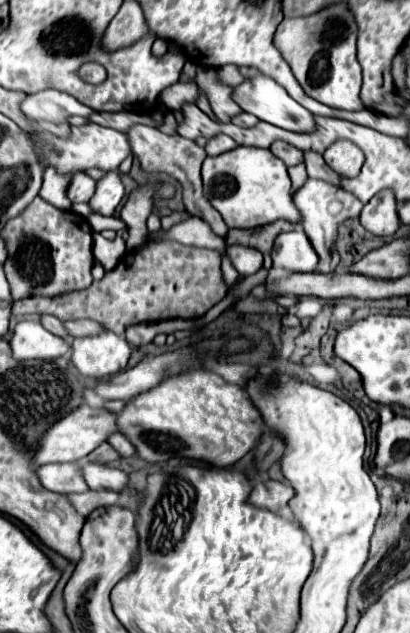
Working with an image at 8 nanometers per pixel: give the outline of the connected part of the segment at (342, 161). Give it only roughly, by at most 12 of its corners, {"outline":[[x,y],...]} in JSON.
{"outline":[[338,140],[324,160],[342,178],[360,174],[364,154]]}

